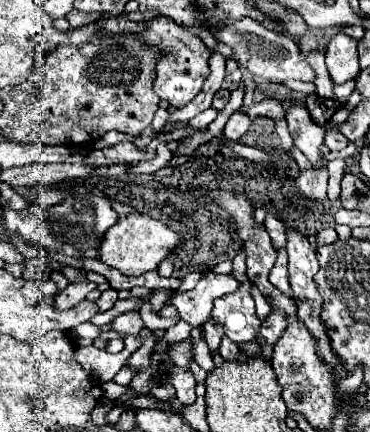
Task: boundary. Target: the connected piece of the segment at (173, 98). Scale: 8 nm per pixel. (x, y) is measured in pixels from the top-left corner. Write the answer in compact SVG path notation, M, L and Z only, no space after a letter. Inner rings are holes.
M159 16L146 21L144 31L140 31L140 39L148 47L158 47L158 59L156 59L156 81L154 91L160 99L168 101L172 107L180 109L188 101L192 101L202 85L204 79L210 73L210 55L212 51L190 31L182 29L178 23L174 23L170 17Z

